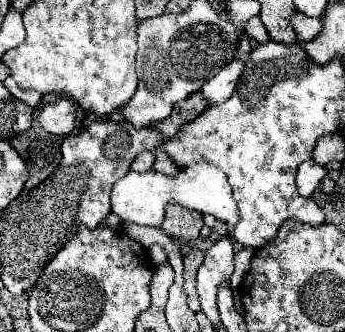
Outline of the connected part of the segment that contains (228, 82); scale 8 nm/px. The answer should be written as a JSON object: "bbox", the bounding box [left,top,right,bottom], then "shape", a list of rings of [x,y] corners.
{"bbox":[202,61,244,107],"shape":[[[232,61],[224,69],[220,69],[206,85],[202,87],[202,95],[206,99],[206,107],[214,107],[218,103],[224,103],[234,93],[234,87],[242,75],[244,61]]]}

